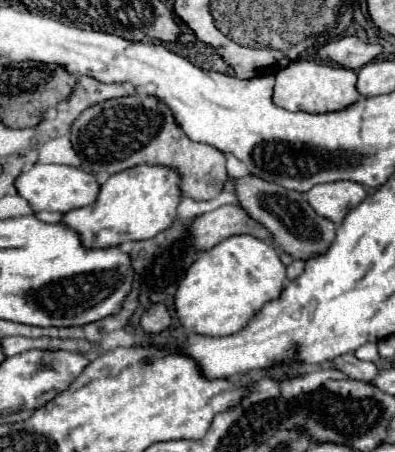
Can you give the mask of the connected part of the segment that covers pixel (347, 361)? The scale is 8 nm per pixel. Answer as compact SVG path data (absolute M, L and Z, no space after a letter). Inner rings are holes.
M343 354L335 360L337 370L345 372L353 380L363 380L363 382L373 382L379 376L379 368L373 362L363 362L355 358L355 354Z

